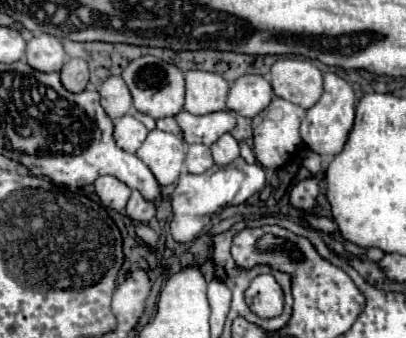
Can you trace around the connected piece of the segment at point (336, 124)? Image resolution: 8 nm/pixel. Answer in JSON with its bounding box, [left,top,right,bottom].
[300,73,354,155]

